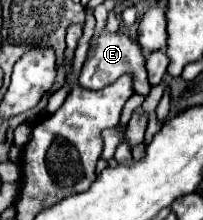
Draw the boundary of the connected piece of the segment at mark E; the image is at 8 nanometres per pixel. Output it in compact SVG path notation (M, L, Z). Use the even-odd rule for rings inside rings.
M106 29L100 31L100 35L90 43L92 55L86 59L82 73L80 73L80 85L92 91L104 89L108 85L112 85L120 75L130 73L134 77L134 91L140 95L148 95L150 93L150 83L148 83L148 75L146 75L146 67L144 67L144 57L140 51L140 45L130 39L128 33L124 33L122 29L116 33L110 33Z

